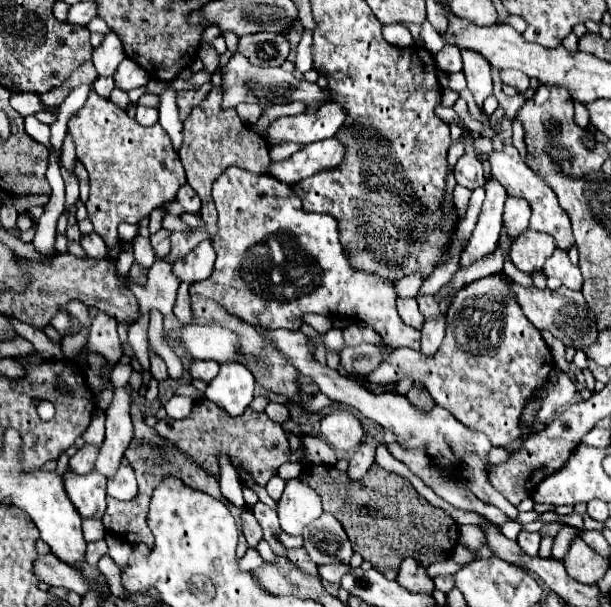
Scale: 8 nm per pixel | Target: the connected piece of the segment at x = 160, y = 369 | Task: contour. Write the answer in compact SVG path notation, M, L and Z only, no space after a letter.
M151 355L151 373L155 375L157 381L165 381L165 377L169 377L167 365L165 365L165 361L163 361L159 355L157 355L157 357Z

